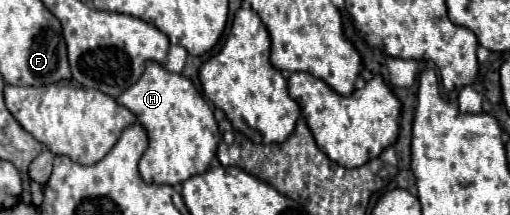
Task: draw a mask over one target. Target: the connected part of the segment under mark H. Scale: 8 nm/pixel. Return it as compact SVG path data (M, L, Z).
M147 62L143 76L127 88L117 102L129 108L149 136L149 146L139 160L141 178L147 184L179 186L195 174L203 174L215 158L221 140L213 110L189 78L173 74L157 62Z

